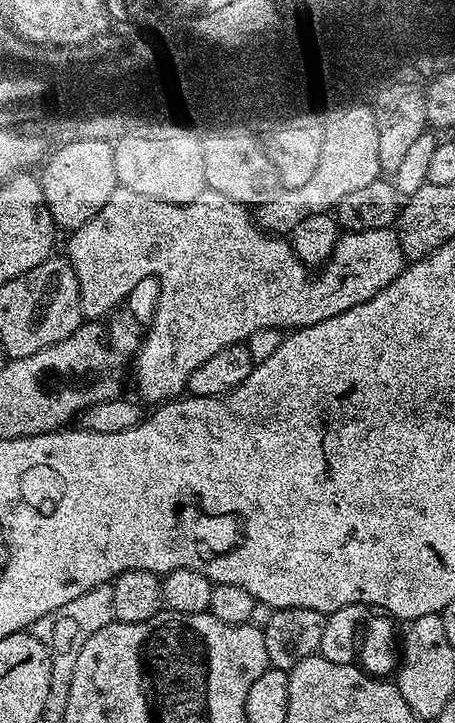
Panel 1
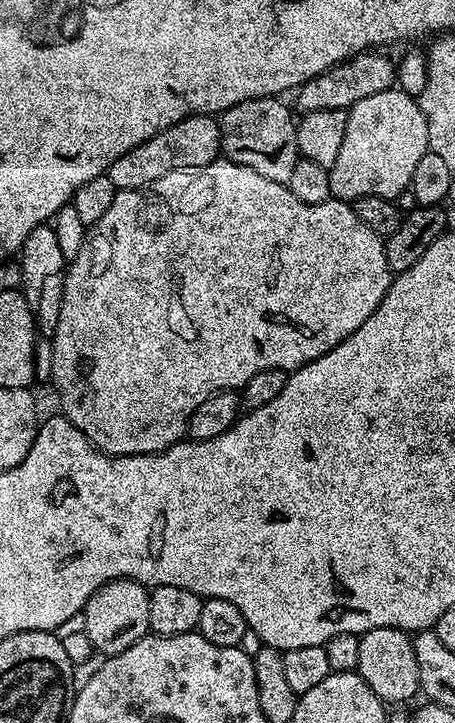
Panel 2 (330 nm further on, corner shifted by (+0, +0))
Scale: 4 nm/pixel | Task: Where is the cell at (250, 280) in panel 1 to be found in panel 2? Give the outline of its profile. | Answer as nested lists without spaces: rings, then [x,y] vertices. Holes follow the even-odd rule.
[[[217,158],[214,162],[210,162],[201,168],[184,168],[180,172],[171,172],[162,178],[158,178],[145,189],[119,189],[114,202],[110,202],[110,210],[106,210],[106,214],[102,214],[102,218],[98,218],[98,222],[91,225],[85,232],[88,233],[85,234],[84,241],[81,242],[80,249],[76,252],[76,257],[73,260],[71,257],[64,273],[62,310],[58,314],[58,326],[53,330],[50,337],[52,342],[52,374],[50,380],[51,383],[56,383],[56,392],[60,395],[59,411],[62,415],[75,428],[82,430],[82,434],[86,434],[86,438],[95,448],[100,449],[100,451],[105,452],[110,457],[161,452],[169,448],[171,444],[179,444],[181,440],[185,439],[188,431],[190,414],[194,414],[196,407],[212,393],[243,389],[244,384],[250,382],[250,378],[254,378],[254,374],[258,374],[262,370],[282,370],[291,374],[297,368],[314,362],[314,358],[322,358],[322,354],[334,350],[334,346],[338,346],[338,342],[342,342],[350,334],[354,334],[354,330],[358,330],[362,326],[362,322],[366,322],[366,318],[370,318],[370,314],[374,314],[374,310],[378,310],[382,298],[388,292],[388,287],[394,279],[392,268],[386,262],[384,240],[378,234],[374,234],[374,230],[368,229],[363,224],[362,218],[358,218],[358,214],[352,209],[351,203],[335,198],[326,202],[318,202],[317,204],[301,202],[299,198],[294,198],[294,194],[290,191],[287,184],[270,182],[270,178],[262,178],[262,174],[258,174],[255,170],[250,170],[241,164],[235,164],[235,162],[227,158]]]

